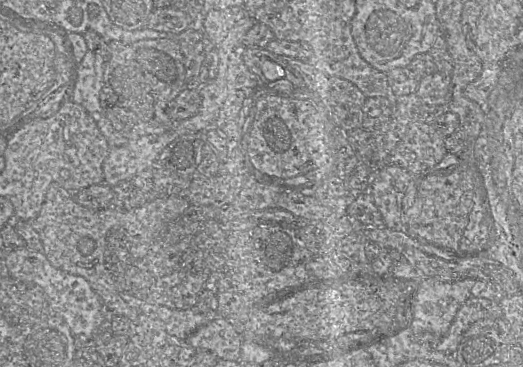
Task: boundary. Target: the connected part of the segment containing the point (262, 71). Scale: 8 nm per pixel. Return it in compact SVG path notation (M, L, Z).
M246 47L242 59L261 83L268 84L286 78L296 88L305 88L301 76L288 65L289 58L283 55L274 54L266 48Z

